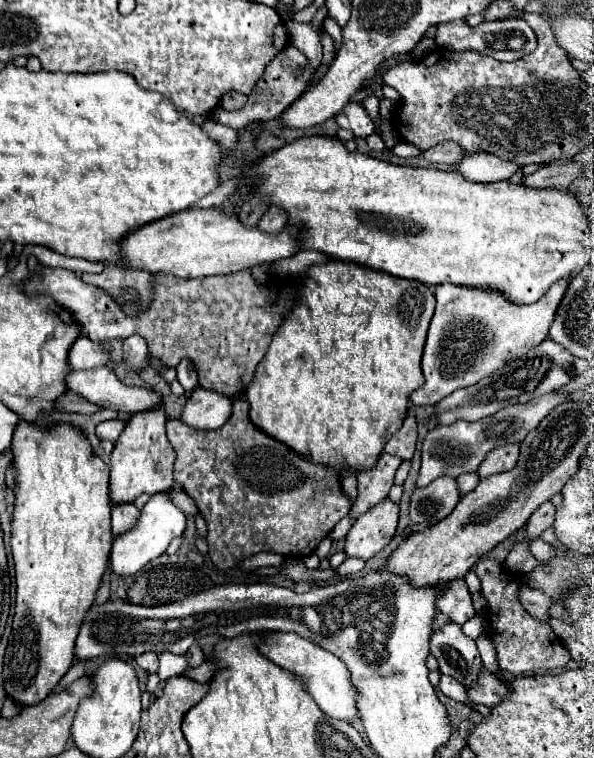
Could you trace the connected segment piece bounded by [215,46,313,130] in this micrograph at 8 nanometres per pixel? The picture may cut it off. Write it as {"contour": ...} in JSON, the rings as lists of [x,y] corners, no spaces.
{"contour":[[[285,46],[265,68],[263,76],[259,78],[259,82],[255,84],[253,92],[249,94],[247,98],[247,104],[241,108],[241,110],[235,110],[235,112],[225,112],[225,110],[219,110],[217,116],[215,116],[215,122],[219,124],[225,124],[233,130],[241,130],[245,128],[247,124],[251,122],[267,122],[267,120],[273,120],[277,118],[297,96],[301,96],[305,92],[305,88],[309,86],[309,82],[313,80],[313,72],[311,68],[307,68],[307,58],[297,50],[297,48],[291,48],[291,46]]]}

